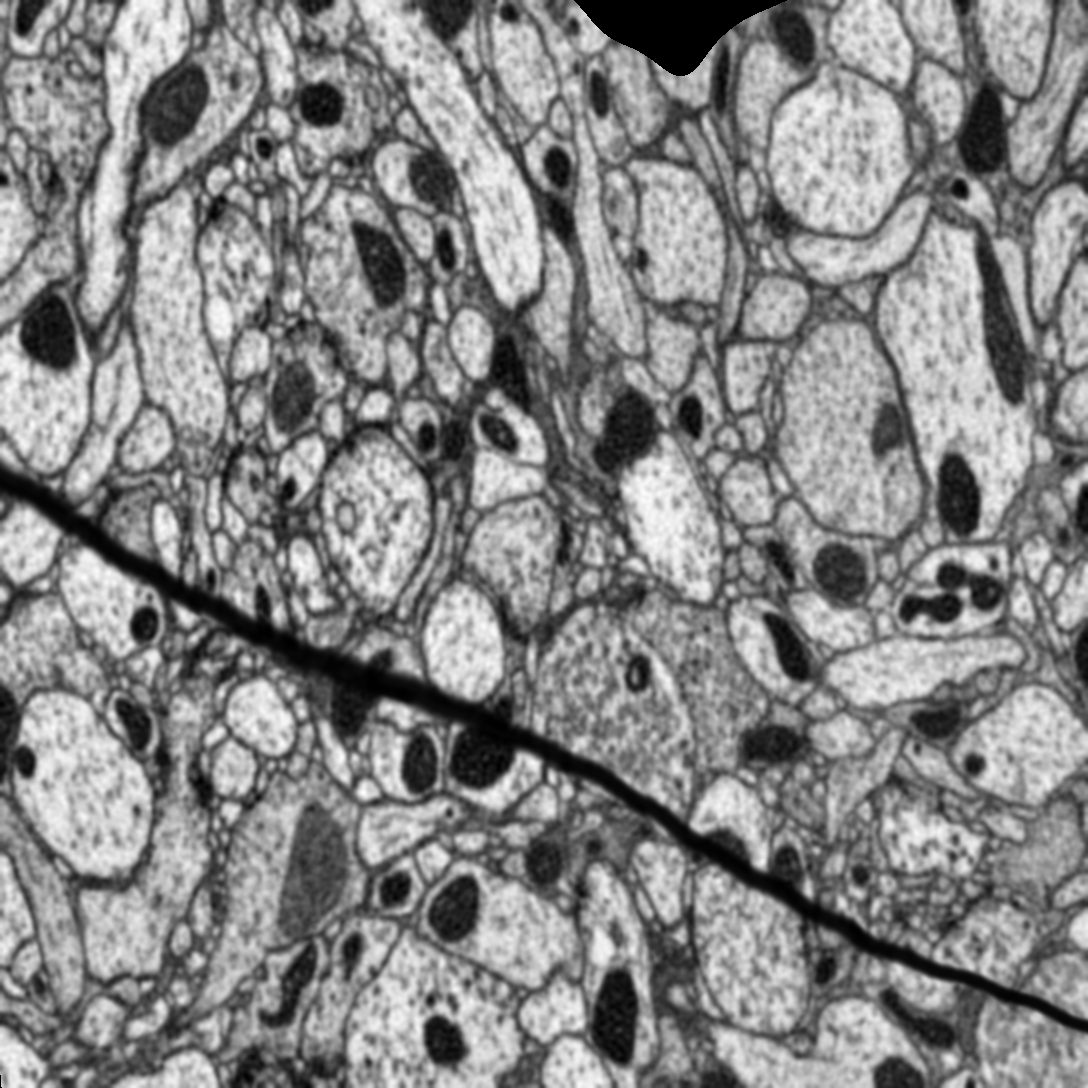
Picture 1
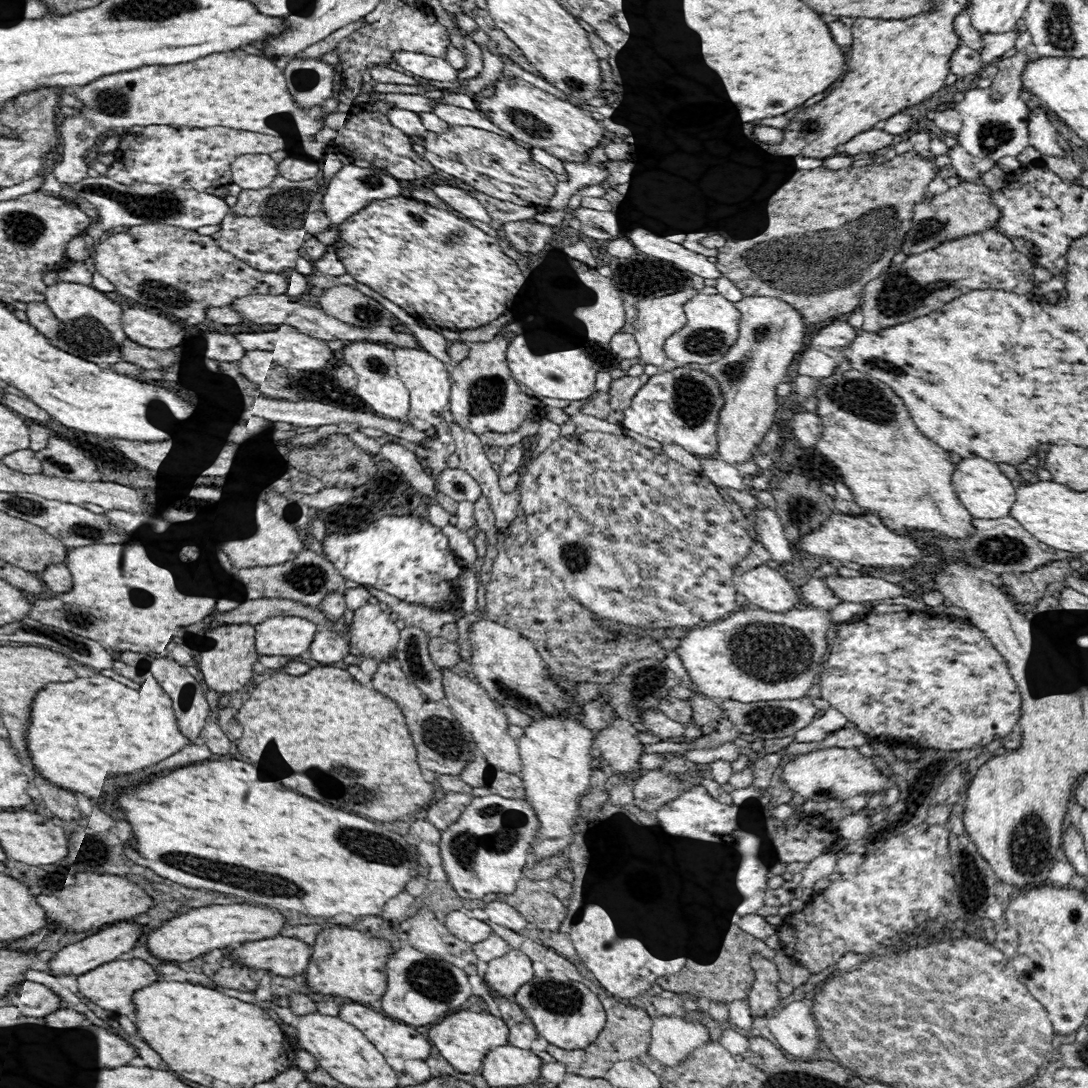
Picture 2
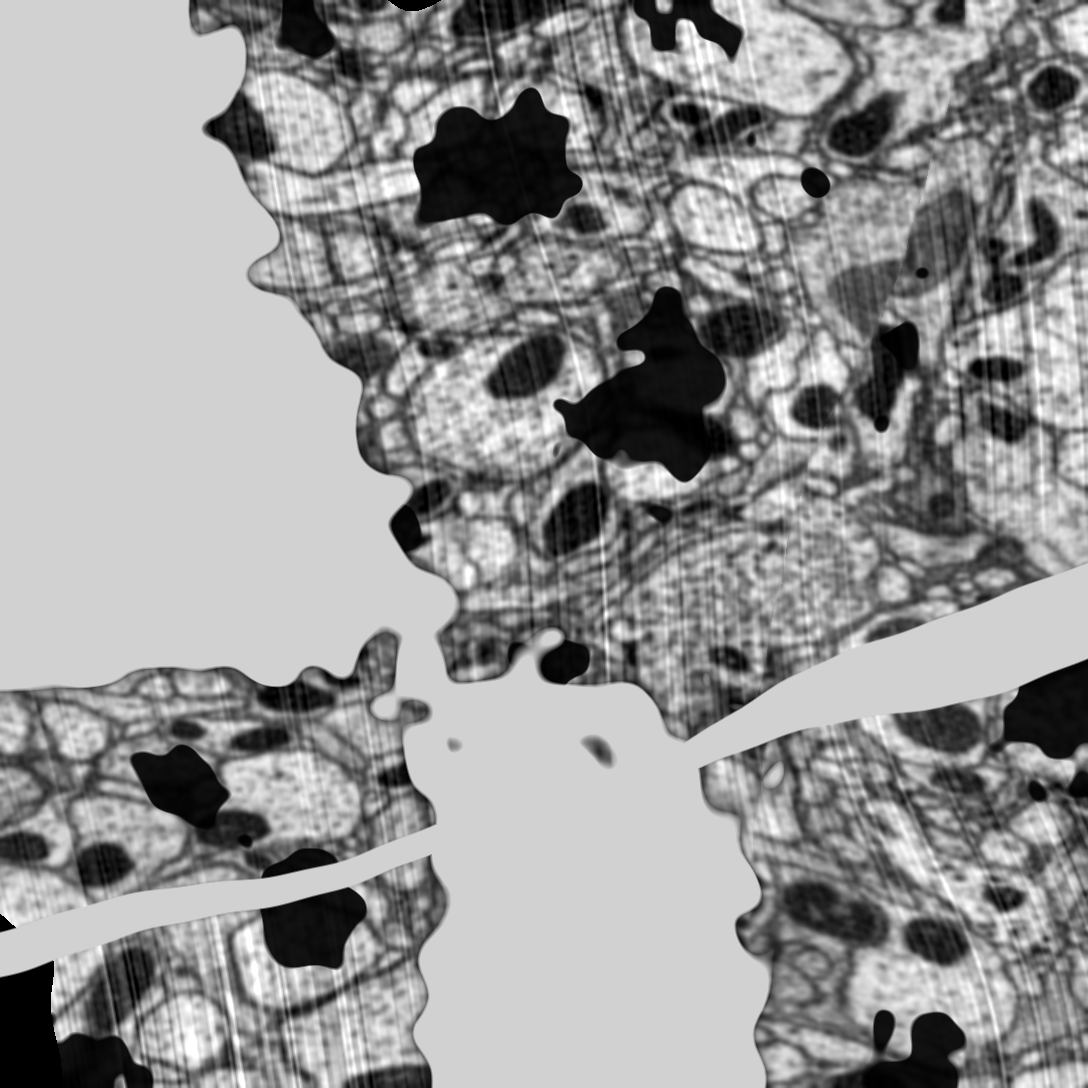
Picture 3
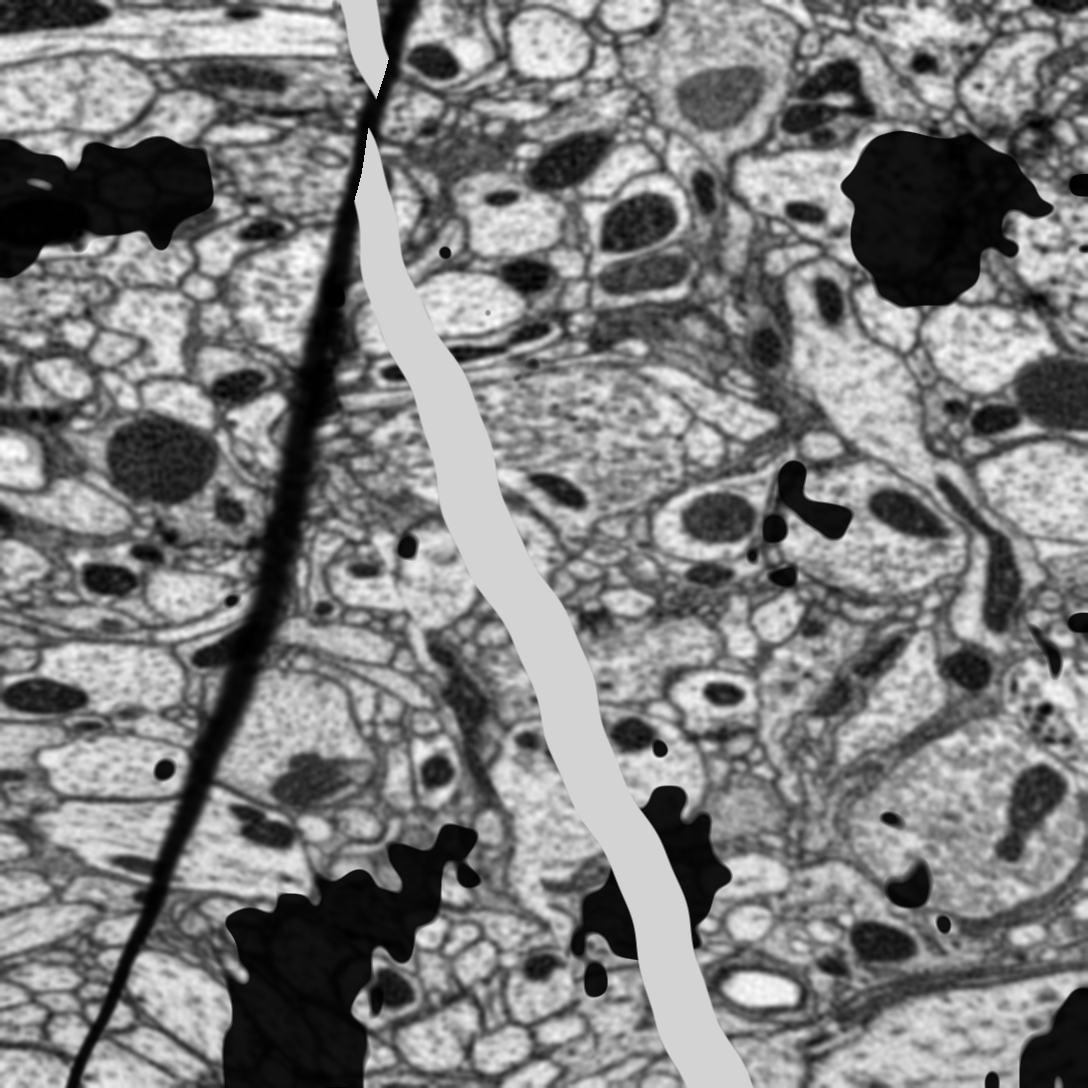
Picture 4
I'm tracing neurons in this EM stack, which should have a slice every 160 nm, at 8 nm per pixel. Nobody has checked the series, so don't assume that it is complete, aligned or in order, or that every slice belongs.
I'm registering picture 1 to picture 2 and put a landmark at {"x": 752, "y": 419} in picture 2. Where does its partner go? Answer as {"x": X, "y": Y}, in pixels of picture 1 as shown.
{"x": 497, "y": 818}

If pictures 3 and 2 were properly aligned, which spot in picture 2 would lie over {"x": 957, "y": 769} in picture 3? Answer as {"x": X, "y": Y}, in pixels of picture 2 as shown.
{"x": 771, "y": 698}

